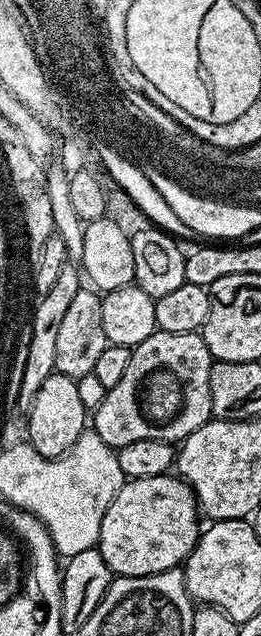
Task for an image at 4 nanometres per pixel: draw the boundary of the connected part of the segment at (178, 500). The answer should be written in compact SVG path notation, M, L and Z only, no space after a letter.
M168 473L157 477L127 479L123 488L113 497L105 517L101 521L101 533L97 544L105 565L119 577L145 577L162 571L176 570L195 548L201 534L201 512L194 491L188 483L183 482L178 474Z

